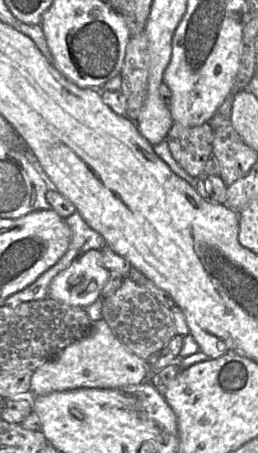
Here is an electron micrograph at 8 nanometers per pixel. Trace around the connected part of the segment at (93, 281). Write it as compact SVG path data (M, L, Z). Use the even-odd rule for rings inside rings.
M91 249L54 277L47 297L85 308L101 297L108 278L109 270L103 264L101 251Z

